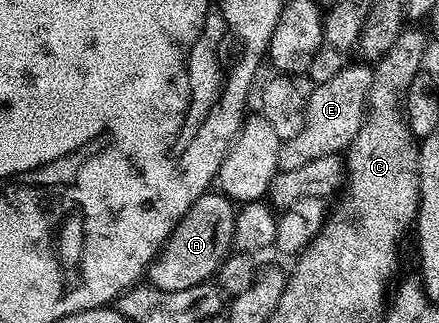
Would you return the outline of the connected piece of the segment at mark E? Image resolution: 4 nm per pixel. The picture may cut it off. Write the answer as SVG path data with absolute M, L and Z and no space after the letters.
M348 64L347 68L337 75L333 75L333 79L315 85L312 88L312 93L308 92L306 94L307 110L303 113L305 115L305 127L301 127L301 131L297 131L297 135L293 135L293 139L282 142L278 146L277 165L279 169L301 167L304 163L310 163L313 159L321 159L321 155L342 154L350 145L357 135L357 131L363 126L363 118L367 111L367 95L371 86L371 69L366 64L358 64Z

